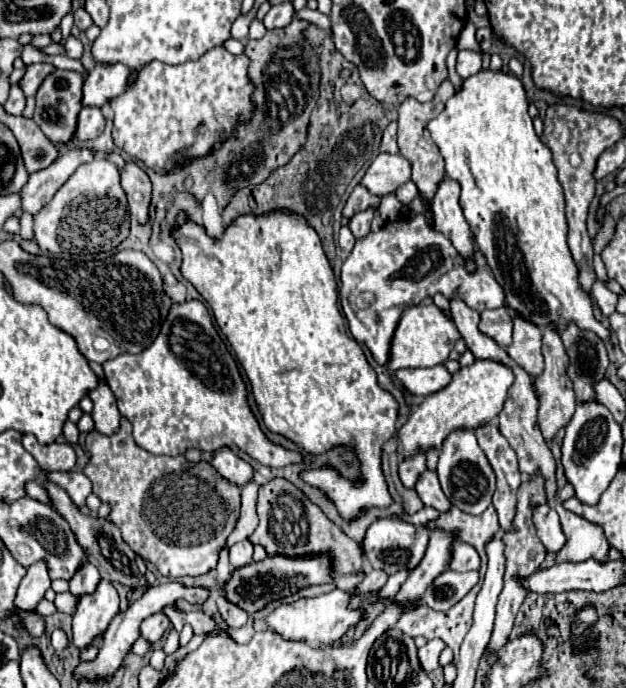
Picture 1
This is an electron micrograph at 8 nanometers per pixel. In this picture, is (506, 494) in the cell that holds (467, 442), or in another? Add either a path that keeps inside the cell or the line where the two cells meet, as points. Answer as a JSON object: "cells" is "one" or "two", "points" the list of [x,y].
{"cells":"two","points":[[474,430],[479,447],[485,452],[496,475],[496,491],[492,498],[492,504]]}

